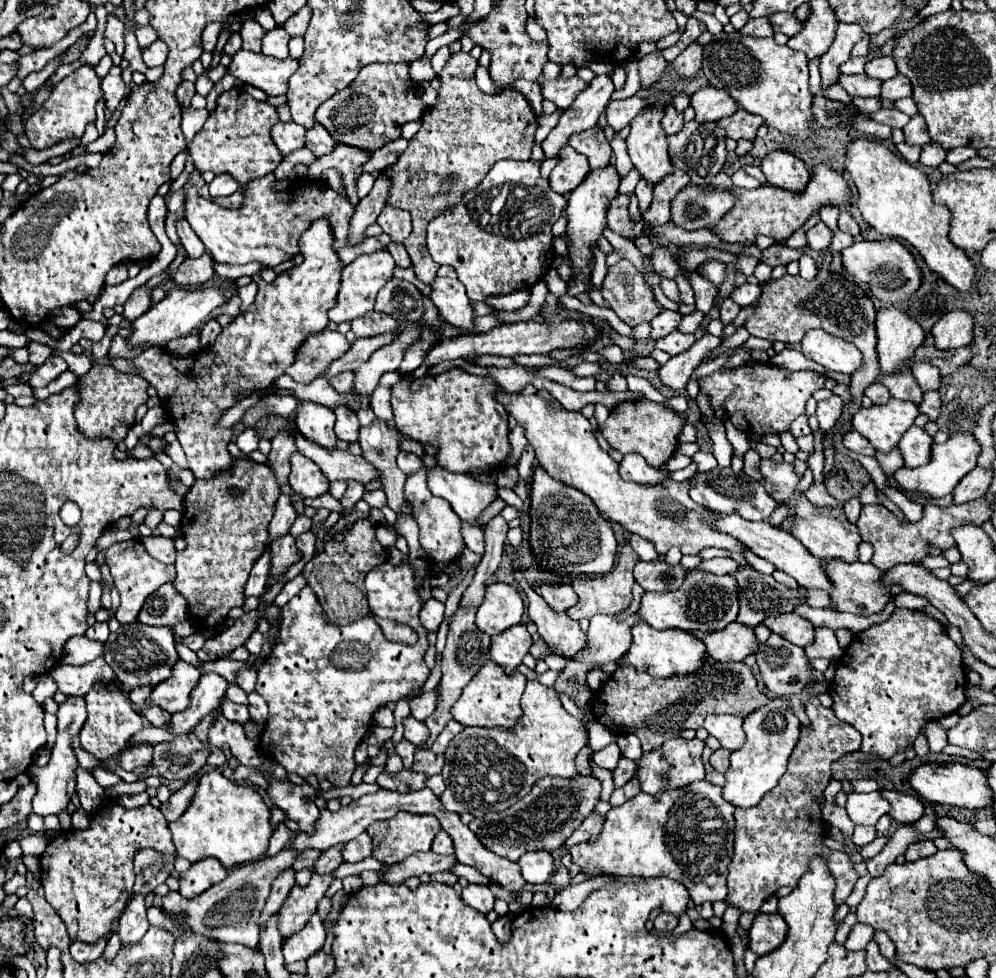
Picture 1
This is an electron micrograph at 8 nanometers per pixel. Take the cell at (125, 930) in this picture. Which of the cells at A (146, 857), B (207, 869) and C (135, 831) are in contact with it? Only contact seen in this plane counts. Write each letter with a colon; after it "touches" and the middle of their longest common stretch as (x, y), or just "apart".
A: touches (138, 893)
B: apart
C: touches (125, 907)

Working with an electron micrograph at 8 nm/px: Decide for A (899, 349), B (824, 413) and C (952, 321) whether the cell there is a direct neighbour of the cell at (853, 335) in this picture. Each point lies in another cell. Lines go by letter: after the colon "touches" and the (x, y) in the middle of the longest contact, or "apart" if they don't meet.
A: touches (876, 344)
B: touches (838, 421)
C: apart

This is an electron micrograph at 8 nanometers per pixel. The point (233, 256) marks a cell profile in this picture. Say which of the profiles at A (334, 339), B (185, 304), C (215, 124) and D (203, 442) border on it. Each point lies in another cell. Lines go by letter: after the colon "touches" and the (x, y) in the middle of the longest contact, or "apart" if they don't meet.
A: apart
B: apart
C: touches (257, 177)
D: touches (312, 225)

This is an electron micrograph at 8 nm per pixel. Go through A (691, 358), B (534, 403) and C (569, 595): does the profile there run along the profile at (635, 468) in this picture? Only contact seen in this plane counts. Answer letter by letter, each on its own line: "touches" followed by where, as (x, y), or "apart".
A: apart
B: touches (635, 482)
C: apart

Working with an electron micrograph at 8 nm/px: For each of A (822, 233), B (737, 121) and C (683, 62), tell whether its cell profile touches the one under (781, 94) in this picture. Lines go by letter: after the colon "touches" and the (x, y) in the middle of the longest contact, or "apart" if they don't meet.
A: apart
B: touches (753, 113)
C: touches (702, 59)

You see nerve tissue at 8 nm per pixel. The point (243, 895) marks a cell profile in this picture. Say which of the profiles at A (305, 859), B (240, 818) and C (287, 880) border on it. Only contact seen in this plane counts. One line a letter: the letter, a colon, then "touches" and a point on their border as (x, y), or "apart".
A: touches (293, 860)
B: touches (246, 863)
C: touches (267, 898)

